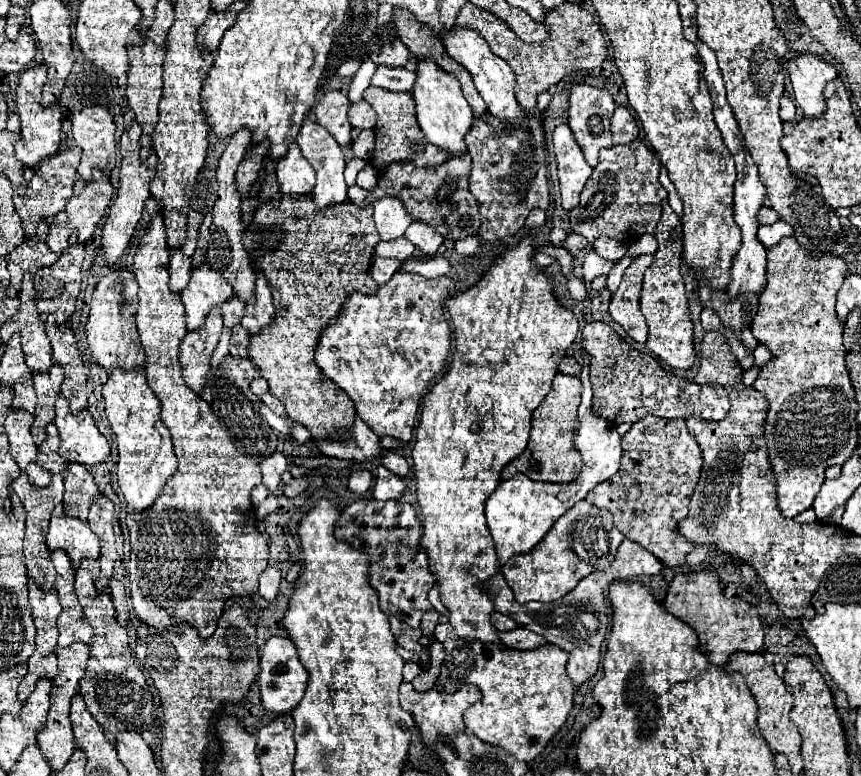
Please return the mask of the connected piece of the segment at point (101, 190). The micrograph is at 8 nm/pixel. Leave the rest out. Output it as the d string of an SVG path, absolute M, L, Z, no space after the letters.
M94 168L92 172L91 182L85 184L85 188L81 190L81 194L77 196L71 196L65 210L59 212L53 222L49 224L49 236L47 236L47 246L53 250L53 252L63 252L67 250L67 241L69 248L69 238L73 236L85 236L85 242L91 238L91 234L95 232L95 226L101 222L103 214L105 214L105 208L107 204L111 202L111 194L113 194L113 188L111 182L107 176L98 168Z

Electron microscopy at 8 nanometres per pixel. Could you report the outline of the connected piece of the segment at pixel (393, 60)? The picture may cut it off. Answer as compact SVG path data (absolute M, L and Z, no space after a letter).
M393 40L389 44L383 44L379 52L369 52L369 58L385 66L405 66L409 58L409 48L401 40Z

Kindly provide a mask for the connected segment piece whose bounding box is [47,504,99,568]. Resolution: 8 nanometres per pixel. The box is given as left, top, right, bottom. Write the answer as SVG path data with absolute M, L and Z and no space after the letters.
M63 504L55 506L49 532L47 532L47 546L49 550L63 548L67 556L71 558L73 566L77 568L83 558L99 558L99 538L89 528L87 522L67 516L63 512Z

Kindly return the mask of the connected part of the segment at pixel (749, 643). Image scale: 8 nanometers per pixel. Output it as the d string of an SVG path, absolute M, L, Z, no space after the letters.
M701 570L701 572L689 572L689 574L677 574L671 584L669 584L669 592L667 592L667 612L671 612L673 616L677 616L679 620L687 622L689 626L695 628L697 636L699 636L699 648L707 654L709 662L717 664L717 666L725 666L729 662L729 656L733 652L761 652L763 650L763 626L757 614L757 608L751 606L745 600L739 598L731 598L727 600L723 596L723 588L721 588L721 580L719 574L715 570Z

